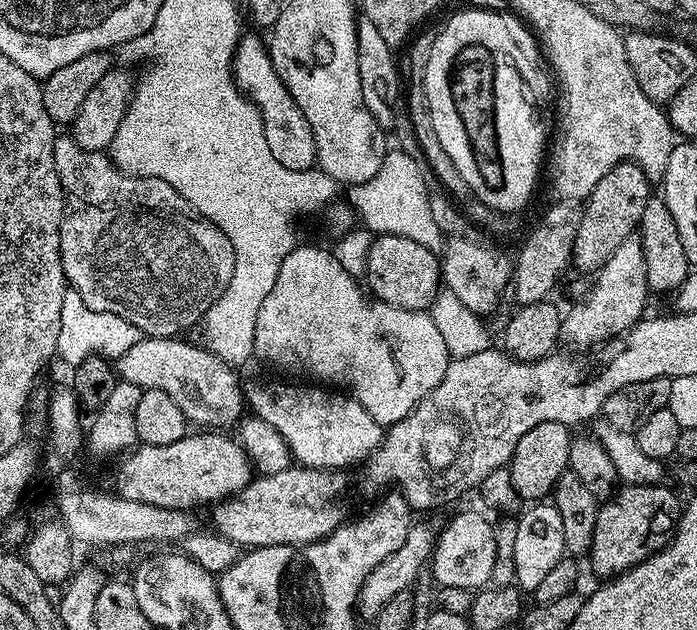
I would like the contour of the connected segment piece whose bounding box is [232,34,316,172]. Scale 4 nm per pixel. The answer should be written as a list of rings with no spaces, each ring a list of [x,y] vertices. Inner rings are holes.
[[[248,34],[241,35],[236,52],[232,55],[232,77],[236,79],[240,91],[253,100],[256,109],[262,114],[264,137],[274,158],[278,158],[278,162],[282,162],[286,170],[305,172],[307,168],[313,167],[316,164],[316,147],[312,127],[310,122],[306,122],[306,114],[298,110],[298,102],[294,102],[282,78],[278,78],[263,39],[259,40],[258,37]]]

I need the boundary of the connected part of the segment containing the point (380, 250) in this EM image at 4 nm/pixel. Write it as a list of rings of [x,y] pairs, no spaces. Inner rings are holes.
[[[377,235],[369,246],[366,284],[371,295],[382,302],[413,313],[423,312],[432,307],[432,301],[442,288],[440,256],[418,242],[410,242],[410,238]]]

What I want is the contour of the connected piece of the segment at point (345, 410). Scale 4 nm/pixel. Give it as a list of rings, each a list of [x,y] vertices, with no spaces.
[[[256,380],[252,385],[247,385],[246,404],[251,415],[273,424],[274,429],[288,444],[291,459],[297,465],[306,468],[344,470],[347,464],[359,465],[367,461],[384,438],[385,429],[382,425],[374,422],[374,418],[363,406],[343,391],[329,390],[312,382],[304,383],[308,384]]]

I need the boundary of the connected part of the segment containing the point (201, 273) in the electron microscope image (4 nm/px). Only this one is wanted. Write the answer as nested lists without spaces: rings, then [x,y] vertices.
[[[57,135],[54,166],[66,197],[60,257],[71,291],[82,294],[82,302],[90,310],[118,314],[145,337],[176,338],[181,335],[180,328],[195,329],[230,282],[232,247],[226,234],[208,220],[185,211],[186,202],[174,186],[161,184],[153,176],[133,176],[117,168],[104,152],[84,152],[71,135]]]

